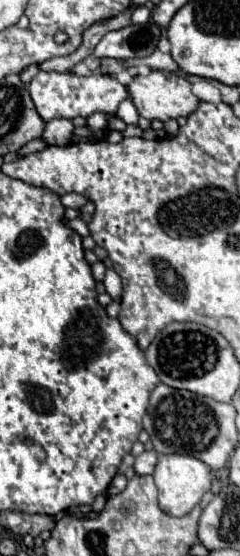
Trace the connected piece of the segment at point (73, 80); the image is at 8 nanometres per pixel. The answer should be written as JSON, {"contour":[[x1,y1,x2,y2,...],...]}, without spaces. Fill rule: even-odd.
{"contour":[[40,71,30,81,30,97,36,105,38,115,44,121,50,119,74,119,74,117,90,117,92,113,112,113,116,107,128,97,128,91,124,85,120,85,114,77,94,73,90,77,78,77,74,73,46,73]]}

